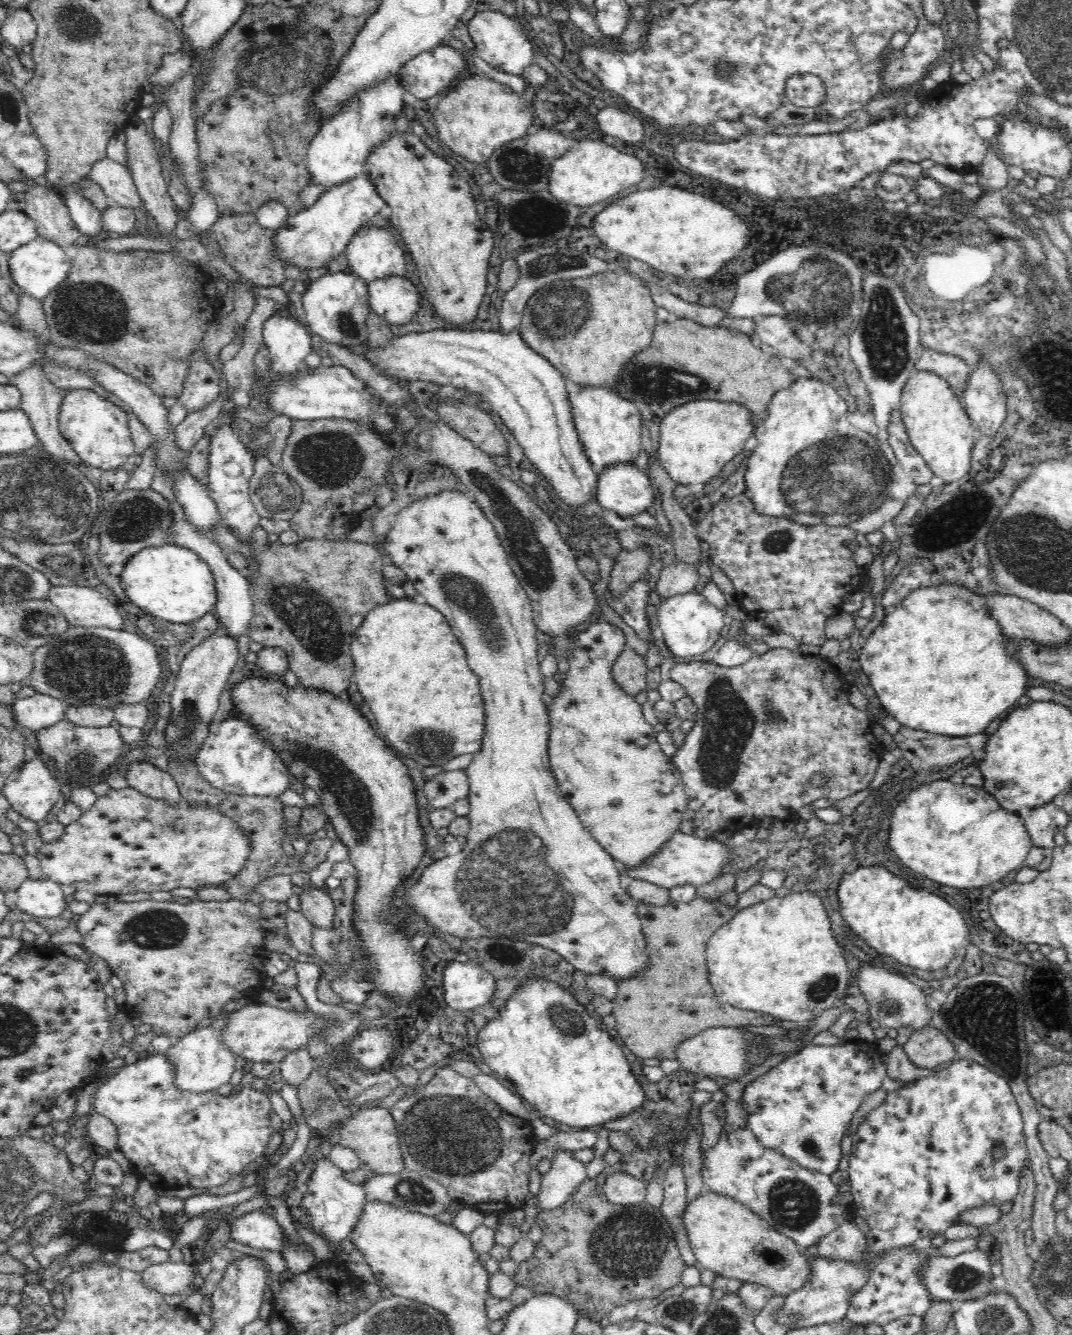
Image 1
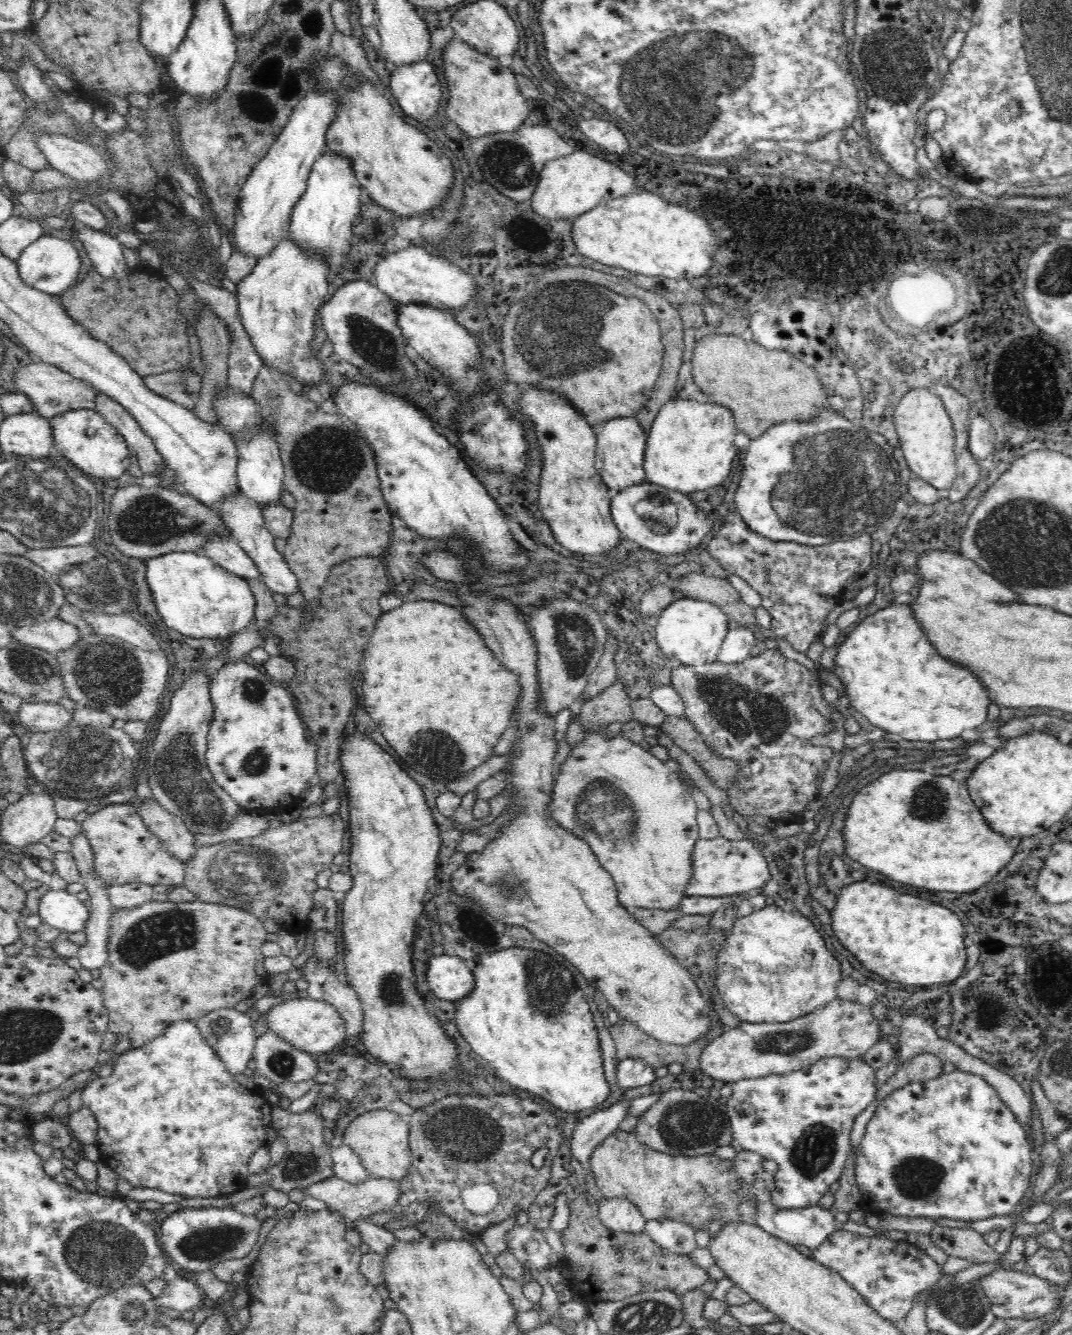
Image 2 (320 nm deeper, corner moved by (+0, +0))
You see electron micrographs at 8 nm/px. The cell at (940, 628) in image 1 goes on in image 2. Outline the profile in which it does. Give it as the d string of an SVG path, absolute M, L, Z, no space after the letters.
M891 604L866 616L847 634L837 648L834 672L845 686L845 694L854 710L866 716L872 725L904 740L946 740L960 737L965 730L986 722L990 700L978 678L966 668L944 660L920 630L908 604Z

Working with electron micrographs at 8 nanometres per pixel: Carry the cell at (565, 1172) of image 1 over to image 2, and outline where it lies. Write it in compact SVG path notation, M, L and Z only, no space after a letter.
M624 1100L606 1111L591 1111L591 1115L578 1121L571 1138L572 1157L589 1168L589 1160L595 1146L618 1129L630 1106L631 1101Z

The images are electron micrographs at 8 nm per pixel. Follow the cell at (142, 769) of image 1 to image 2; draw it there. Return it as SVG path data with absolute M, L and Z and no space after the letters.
M153 797L140 801L137 807L145 827L158 837L162 848L185 865L194 856L197 846L184 819L170 814Z

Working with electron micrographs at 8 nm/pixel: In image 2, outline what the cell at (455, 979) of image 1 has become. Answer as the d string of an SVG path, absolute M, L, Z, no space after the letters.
M528 948L484 953L478 955L480 958L473 972L462 958L440 954L428 960L426 982L439 1000L456 1002L459 1032L506 1083L526 1090L556 1112L591 1112L610 1096L611 1078L604 1070L600 1036L585 995L573 978L575 970L548 954Z

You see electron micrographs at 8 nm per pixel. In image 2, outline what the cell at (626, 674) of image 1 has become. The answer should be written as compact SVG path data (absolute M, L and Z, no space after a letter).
M616 680L610 688L584 702L579 714L580 726L586 731L594 726L605 728L613 722L630 722L633 719L632 703L623 684Z

